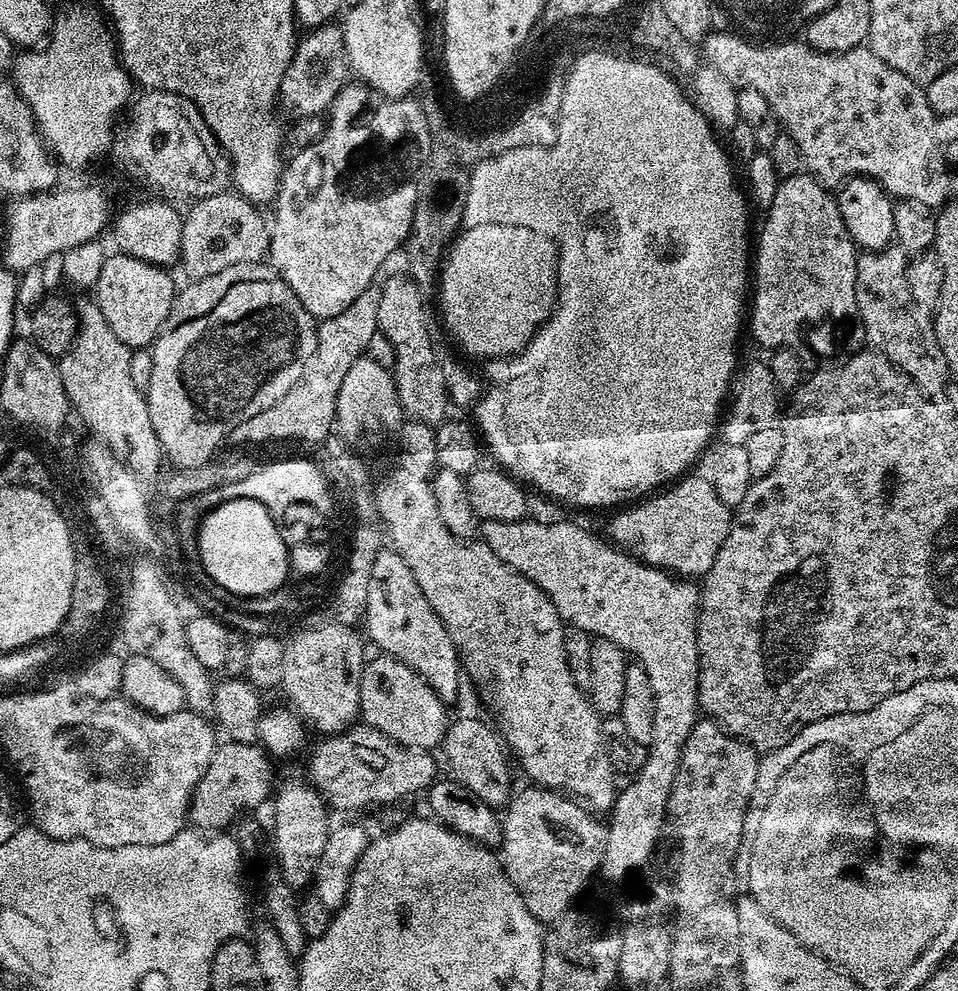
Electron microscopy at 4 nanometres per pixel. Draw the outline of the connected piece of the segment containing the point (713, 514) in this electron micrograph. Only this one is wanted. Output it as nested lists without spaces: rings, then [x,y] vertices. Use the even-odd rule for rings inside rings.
[[[685,475],[671,486],[665,487],[662,494],[652,494],[631,506],[613,511],[612,517],[606,520],[606,530],[654,530],[646,534],[642,546],[642,555],[650,558],[649,567],[655,567],[670,574],[674,548],[680,550],[680,569],[675,573],[680,578],[703,578],[714,566],[714,558],[726,542],[728,531],[732,529],[733,513],[714,494],[711,479],[700,476]],[[646,546],[646,550],[644,550]],[[696,576],[696,577],[692,577]]]

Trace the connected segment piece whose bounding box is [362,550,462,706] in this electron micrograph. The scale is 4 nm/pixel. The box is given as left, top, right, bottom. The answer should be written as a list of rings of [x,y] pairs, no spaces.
[[[381,550],[372,564],[362,624],[368,627],[367,639],[372,639],[383,655],[393,656],[410,666],[410,670],[427,682],[445,706],[455,702],[460,692],[460,676],[462,680],[458,653],[443,622],[430,602],[426,602],[426,594],[422,594],[418,582],[414,582],[414,576],[410,574],[410,568],[397,552]]]

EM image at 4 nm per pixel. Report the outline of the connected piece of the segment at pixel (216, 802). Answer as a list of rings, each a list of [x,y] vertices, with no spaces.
[[[221,743],[203,778],[192,791],[191,827],[205,834],[223,833],[231,829],[245,814],[251,813],[248,811],[258,807],[267,796],[269,799],[274,792],[271,762],[273,763],[269,753],[256,744]]]

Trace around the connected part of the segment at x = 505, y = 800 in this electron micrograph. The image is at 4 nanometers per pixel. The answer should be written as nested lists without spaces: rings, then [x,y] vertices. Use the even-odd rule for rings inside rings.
[[[453,719],[444,732],[443,748],[444,760],[448,763],[449,770],[452,771],[451,779],[460,788],[464,787],[463,791],[469,797],[475,798],[479,803],[493,810],[503,809],[509,803],[514,792],[512,776],[508,773],[509,757],[506,755],[505,745],[491,723]]]

